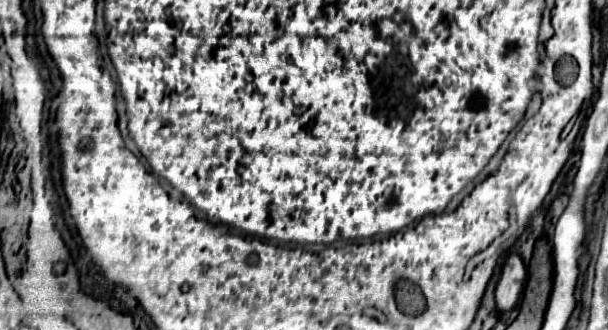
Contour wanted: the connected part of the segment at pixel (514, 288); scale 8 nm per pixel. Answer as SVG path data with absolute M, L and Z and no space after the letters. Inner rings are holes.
M510 255L502 267L502 275L496 287L496 305L500 311L512 311L522 295L526 283L526 267L518 255Z

